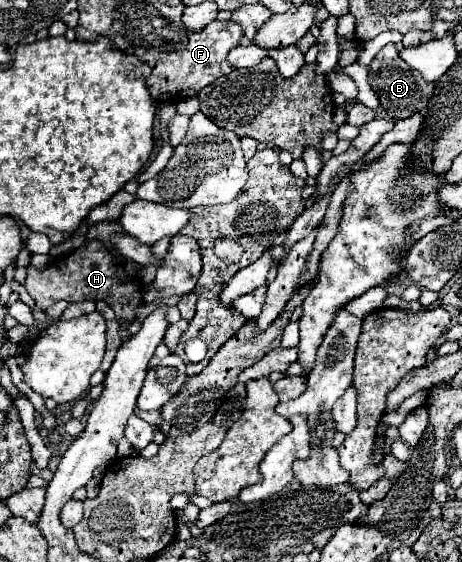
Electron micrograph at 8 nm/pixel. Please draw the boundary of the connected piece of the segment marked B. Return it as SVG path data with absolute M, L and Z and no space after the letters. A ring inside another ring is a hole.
M395 44L383 46L379 50L379 54L373 58L373 62L369 64L369 84L377 92L377 96L381 100L381 106L389 112L391 118L397 118L397 120L413 116L415 112L421 112L421 100L429 100L431 90L433 90L433 86L427 86L423 82L423 78L419 78L419 74L415 74L415 70L411 70L397 56Z

